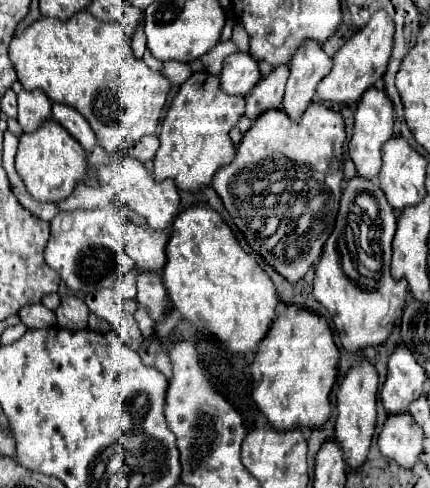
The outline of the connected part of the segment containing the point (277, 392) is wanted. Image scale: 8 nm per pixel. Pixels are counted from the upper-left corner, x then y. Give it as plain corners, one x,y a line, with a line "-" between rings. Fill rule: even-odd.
287,306
283,312
279,312
277,320
271,324
267,336
261,340
255,352
255,360
251,364
253,400
257,402
267,422
279,432
287,432
293,428
301,428
301,430
321,428
331,416
329,394
337,380
337,362
339,362
339,350
333,342
333,334
327,320
313,312
305,312
299,306

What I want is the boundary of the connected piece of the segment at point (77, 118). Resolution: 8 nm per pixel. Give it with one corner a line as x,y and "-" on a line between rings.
51,104
51,118
57,120
75,140
79,140
79,144
85,148
85,152
91,152
97,144
95,144
95,134
89,126
89,122
71,106
65,104

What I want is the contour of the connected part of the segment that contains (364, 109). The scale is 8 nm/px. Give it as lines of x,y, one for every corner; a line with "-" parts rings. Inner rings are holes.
369,88
355,108
355,128
353,128
353,138
349,142
349,154
357,166
357,174
363,176
365,180
373,180
381,172
381,164
383,164
381,146
393,136
393,124
395,124
393,114
395,112
391,100
387,98
385,92
377,88

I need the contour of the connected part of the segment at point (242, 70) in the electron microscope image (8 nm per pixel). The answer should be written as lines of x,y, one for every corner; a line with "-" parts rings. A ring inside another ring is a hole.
237,52
225,60
219,80
221,80
221,90
225,90
227,94
247,96
253,84
261,80
261,72
257,62
249,54

